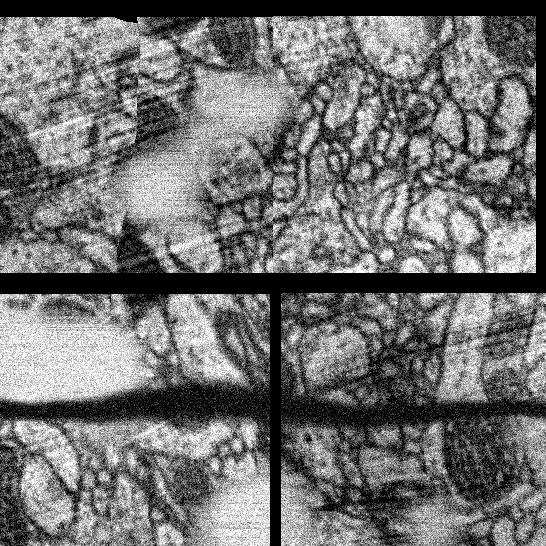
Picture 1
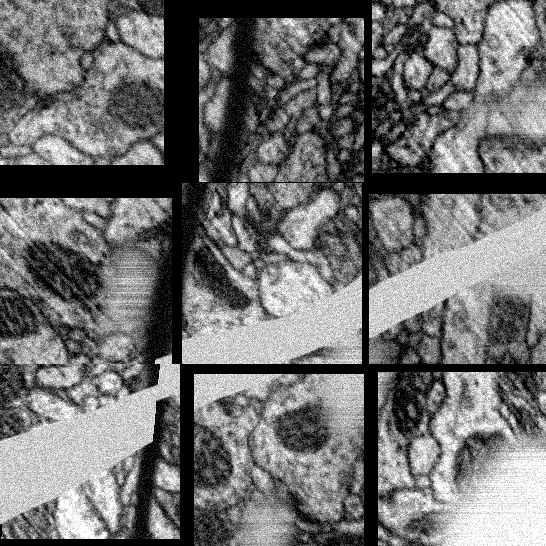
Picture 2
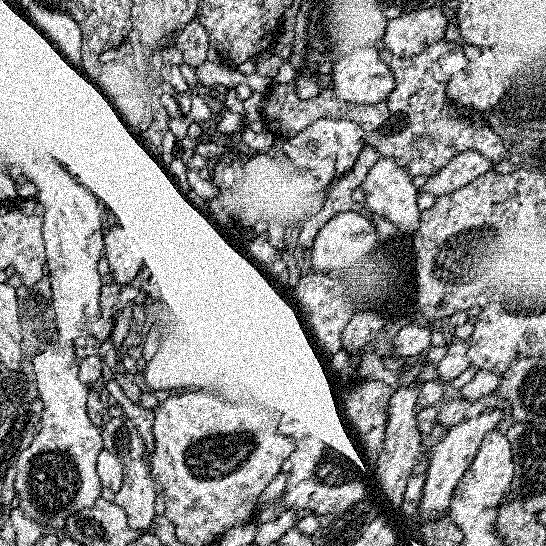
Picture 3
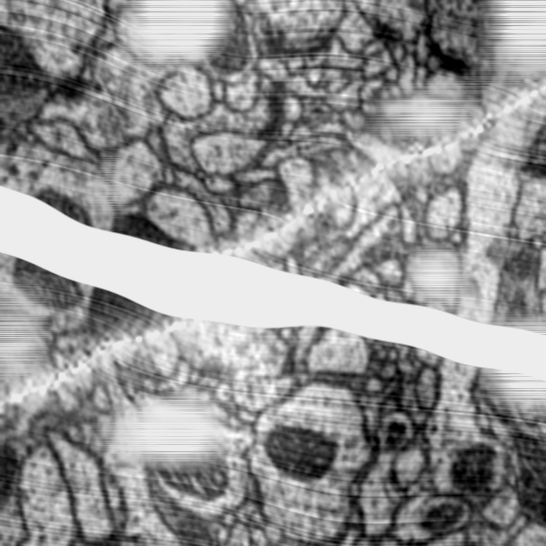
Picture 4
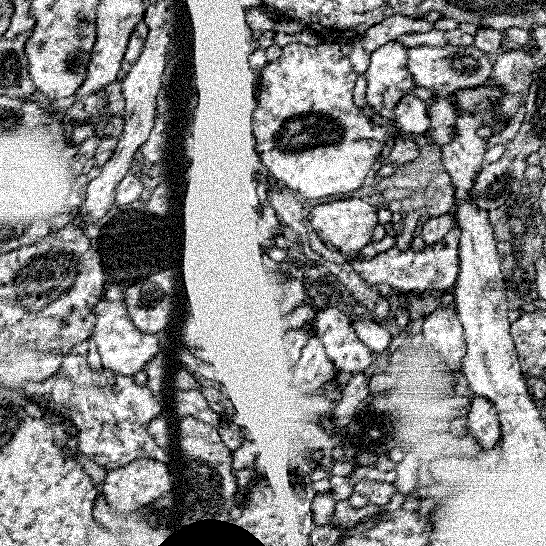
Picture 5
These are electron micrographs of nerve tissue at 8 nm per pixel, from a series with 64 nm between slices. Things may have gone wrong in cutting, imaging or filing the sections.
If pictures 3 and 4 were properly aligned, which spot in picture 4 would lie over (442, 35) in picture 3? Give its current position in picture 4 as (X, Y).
(119, 38)

